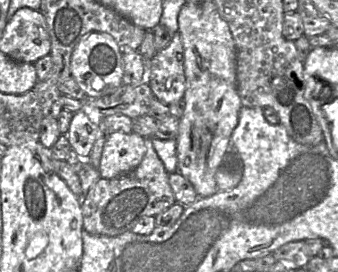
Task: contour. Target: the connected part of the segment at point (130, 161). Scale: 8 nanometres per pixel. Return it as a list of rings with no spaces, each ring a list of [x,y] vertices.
[[[113,132],[106,137],[98,172],[101,178],[112,179],[134,170],[146,152],[145,138],[136,134]]]

